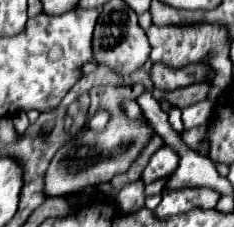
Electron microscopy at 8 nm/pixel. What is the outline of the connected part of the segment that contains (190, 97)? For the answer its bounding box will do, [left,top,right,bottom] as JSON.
[154,82,210,106]

